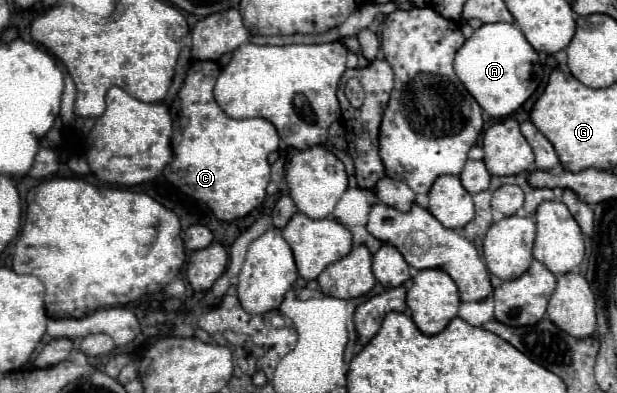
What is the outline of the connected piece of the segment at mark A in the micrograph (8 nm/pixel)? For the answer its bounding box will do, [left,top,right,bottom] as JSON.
[455,22,543,118]

